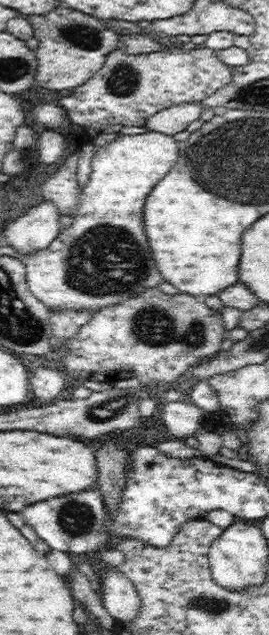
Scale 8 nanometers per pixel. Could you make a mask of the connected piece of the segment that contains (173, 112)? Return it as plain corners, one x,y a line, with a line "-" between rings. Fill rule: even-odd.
182,102
180,105
170,106
157,112
146,120
143,127
149,129
149,131
173,136
185,131
193,120
200,119
203,110
201,103

